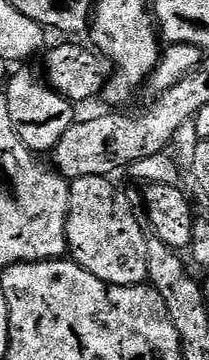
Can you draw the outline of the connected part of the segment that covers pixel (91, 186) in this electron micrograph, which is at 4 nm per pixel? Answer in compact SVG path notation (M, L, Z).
M83 177L69 185L67 213L68 254L87 273L99 277L110 287L140 287L149 278L147 245L149 239L129 204L129 199L113 184L112 178Z

